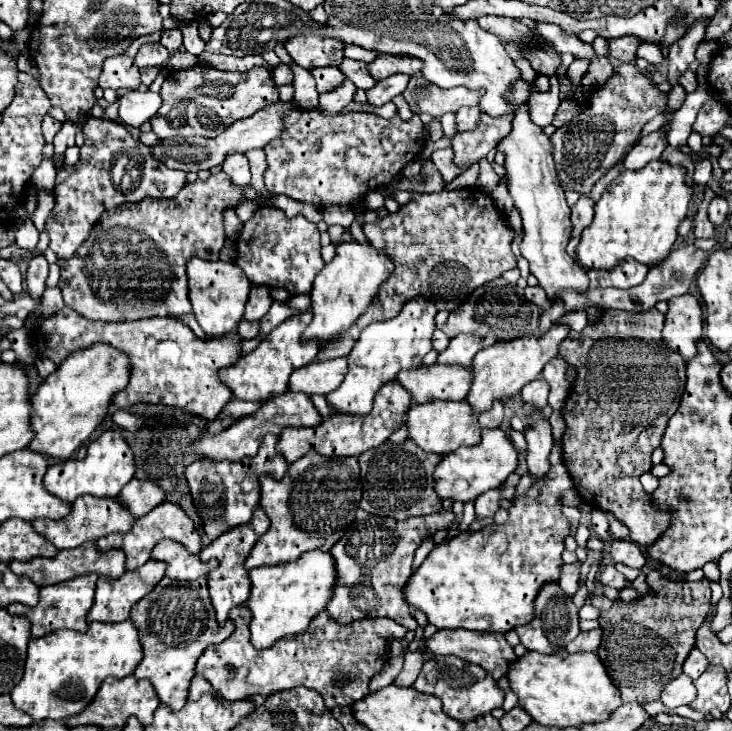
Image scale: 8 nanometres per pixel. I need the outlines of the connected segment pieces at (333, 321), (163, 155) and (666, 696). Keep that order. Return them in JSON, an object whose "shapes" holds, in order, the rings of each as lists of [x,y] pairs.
{"shapes":[[[[357,241],[341,243],[333,261],[321,269],[319,277],[315,277],[311,289],[313,321],[305,329],[301,341],[307,343],[311,339],[319,339],[319,345],[323,347],[327,343],[327,337],[335,337],[337,333],[349,329],[369,309],[377,291],[387,281],[391,269],[393,265],[383,251],[377,251],[371,245],[359,245]]],[[[275,101],[275,103],[259,109],[251,117],[235,121],[217,137],[211,137],[211,139],[207,139],[207,137],[171,137],[171,139],[163,139],[157,147],[153,147],[153,153],[165,165],[171,165],[171,169],[181,169],[181,171],[211,169],[215,165],[221,165],[233,153],[247,153],[249,149],[263,149],[267,143],[277,139],[283,131],[283,115],[297,107],[299,107],[297,101],[287,101],[287,103]]],[[[681,675],[665,685],[661,693],[661,701],[665,707],[675,709],[679,705],[689,705],[695,699],[695,695],[697,695],[697,689],[693,685],[693,679],[687,675]]]]}

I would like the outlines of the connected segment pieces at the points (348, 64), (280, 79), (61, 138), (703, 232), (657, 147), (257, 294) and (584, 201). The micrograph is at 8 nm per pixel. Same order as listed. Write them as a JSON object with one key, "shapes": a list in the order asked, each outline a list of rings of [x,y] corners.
{"shapes":[[[[343,59],[343,63],[339,65],[339,69],[343,71],[343,75],[353,81],[359,89],[369,89],[371,85],[375,85],[375,79],[371,77],[371,73],[367,71],[367,63],[363,61],[351,61],[351,59]]],[[[277,65],[273,69],[273,81],[275,81],[275,87],[281,87],[281,85],[289,85],[293,81],[293,73],[287,65]]],[[[65,121],[63,127],[61,127],[61,131],[55,135],[55,139],[53,139],[55,155],[57,155],[57,157],[55,157],[55,167],[63,165],[63,153],[65,153],[67,147],[75,145],[75,133],[77,133],[77,131],[79,131],[79,125],[77,125],[77,123]]],[[[711,187],[705,189],[705,197],[703,197],[703,203],[699,205],[697,209],[697,215],[693,219],[693,235],[697,239],[709,239],[709,237],[715,237],[715,227],[711,225],[709,217],[707,217],[707,205],[709,205],[709,199],[715,197],[715,191]]],[[[659,129],[653,131],[651,135],[643,137],[625,157],[623,161],[623,167],[629,169],[629,171],[639,171],[643,169],[649,161],[653,159],[659,159],[663,149],[667,147],[667,141],[663,141],[663,137],[659,137]]],[[[251,283],[251,293],[249,293],[249,299],[247,299],[247,305],[245,305],[243,319],[249,319],[249,321],[261,319],[267,313],[267,309],[271,307],[271,303],[273,303],[271,287],[269,285]]],[[[581,195],[579,201],[571,207],[573,237],[579,237],[581,231],[593,221],[593,207],[595,207],[595,201],[589,195]]]]}

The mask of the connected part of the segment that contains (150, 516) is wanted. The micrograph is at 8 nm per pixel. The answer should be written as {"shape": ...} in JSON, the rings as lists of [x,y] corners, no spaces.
{"shape":[[[165,501],[165,503],[157,505],[153,511],[149,511],[147,515],[135,519],[133,527],[123,535],[119,549],[121,549],[121,551],[125,553],[125,557],[127,557],[125,569],[127,569],[127,571],[135,571],[135,569],[139,569],[143,563],[147,563],[149,557],[151,557],[151,549],[153,549],[161,539],[179,541],[179,543],[185,545],[185,549],[187,549],[189,553],[199,553],[199,551],[201,551],[201,537],[199,537],[199,533],[197,533],[197,529],[195,529],[195,523],[183,513],[183,509],[181,509],[179,505]]]}

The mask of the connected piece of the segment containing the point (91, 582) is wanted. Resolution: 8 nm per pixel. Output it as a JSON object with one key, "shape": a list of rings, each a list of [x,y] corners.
{"shape":[[[95,573],[91,575],[83,575],[83,577],[75,577],[71,581],[63,581],[57,585],[47,585],[39,589],[39,603],[35,607],[25,607],[19,603],[11,603],[5,609],[11,615],[21,615],[25,619],[29,619],[31,623],[31,637],[43,637],[51,631],[57,629],[73,629],[73,631],[87,631],[87,621],[85,615],[93,605],[93,595],[95,595]]]}

